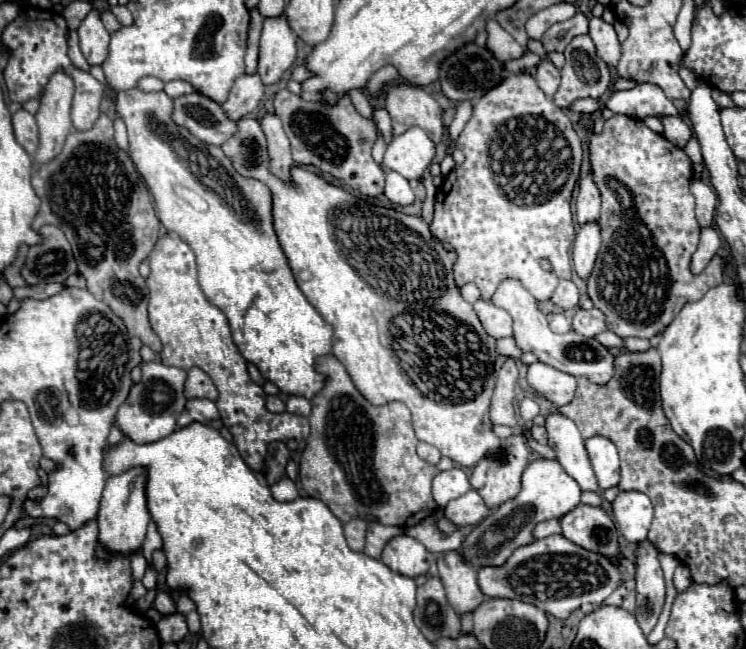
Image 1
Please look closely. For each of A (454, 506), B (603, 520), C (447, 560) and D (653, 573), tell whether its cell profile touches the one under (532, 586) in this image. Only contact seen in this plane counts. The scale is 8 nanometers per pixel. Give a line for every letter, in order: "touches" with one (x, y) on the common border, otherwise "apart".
A: apart
B: touches (589, 549)
C: touches (478, 584)
D: touches (635, 569)

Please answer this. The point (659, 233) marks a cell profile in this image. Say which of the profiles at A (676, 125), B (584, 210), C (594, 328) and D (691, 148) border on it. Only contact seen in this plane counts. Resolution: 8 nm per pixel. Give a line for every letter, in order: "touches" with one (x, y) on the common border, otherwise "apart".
A: touches (671, 141)
B: touches (599, 192)
C: touches (604, 316)
D: touches (688, 156)

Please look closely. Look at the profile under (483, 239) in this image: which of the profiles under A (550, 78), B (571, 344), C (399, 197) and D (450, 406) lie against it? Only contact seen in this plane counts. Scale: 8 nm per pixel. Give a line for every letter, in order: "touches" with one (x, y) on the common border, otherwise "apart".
A: touches (540, 88)
B: touches (520, 283)
C: apart
D: touches (452, 270)

